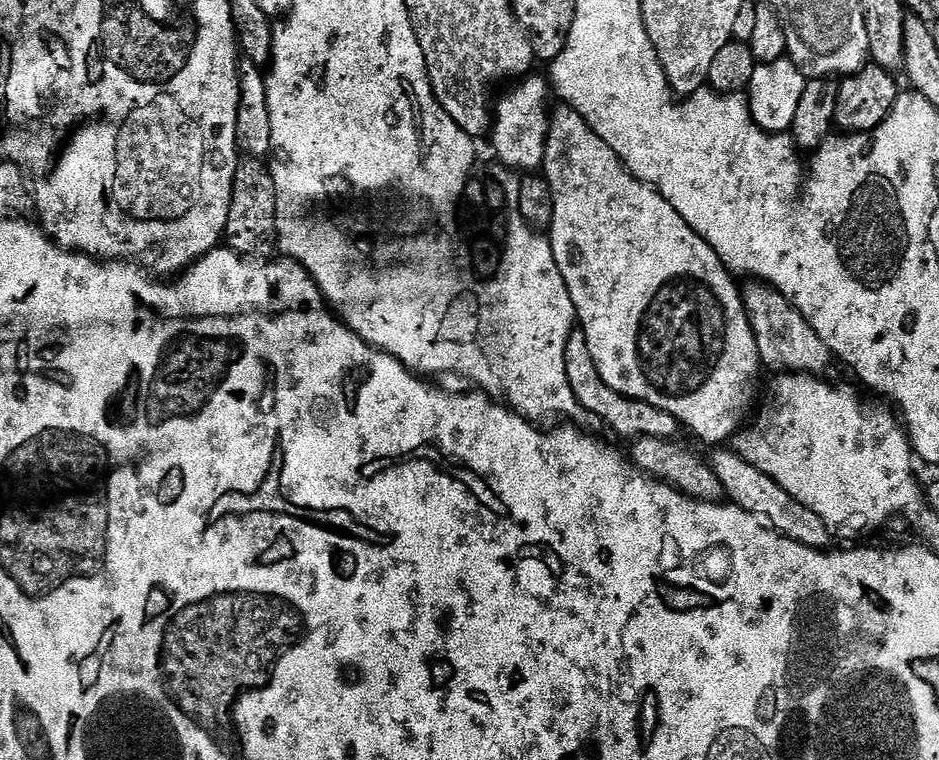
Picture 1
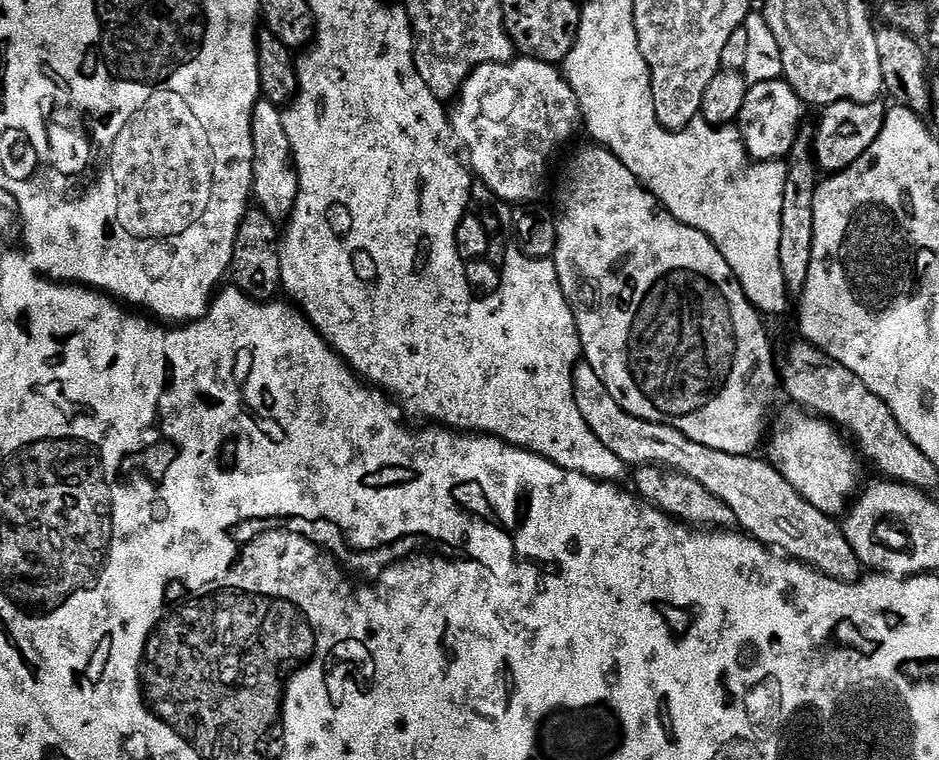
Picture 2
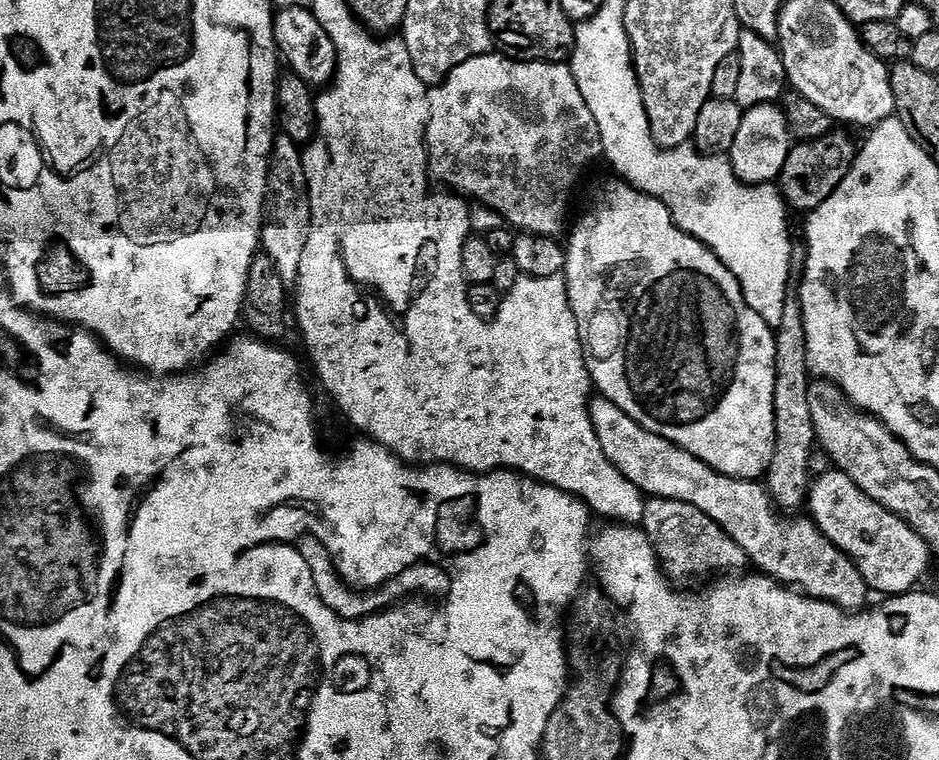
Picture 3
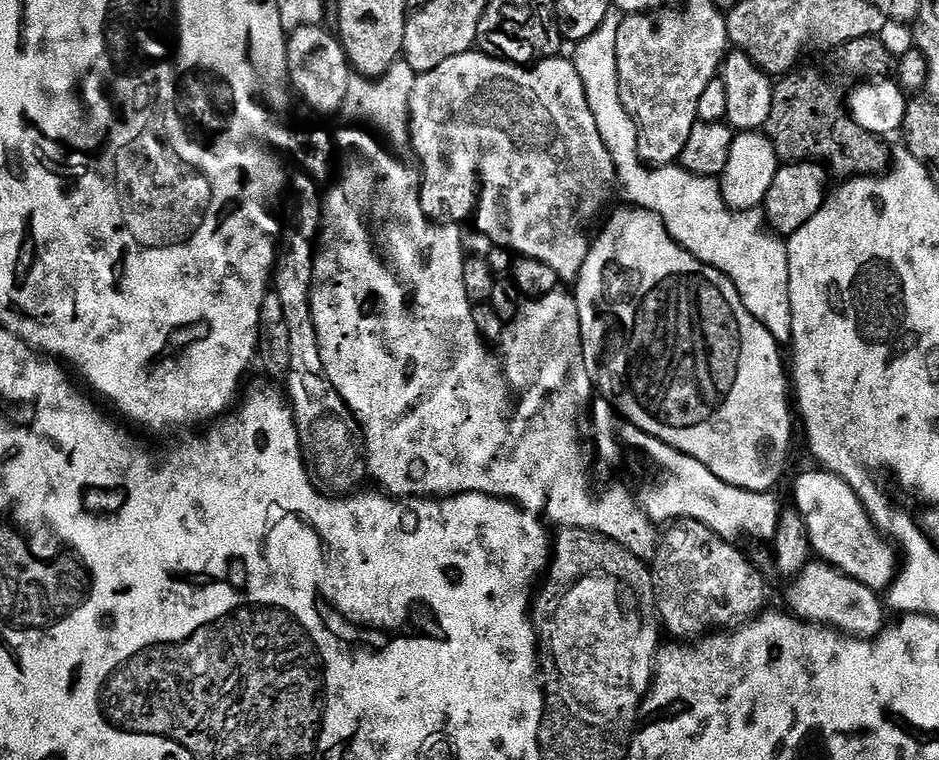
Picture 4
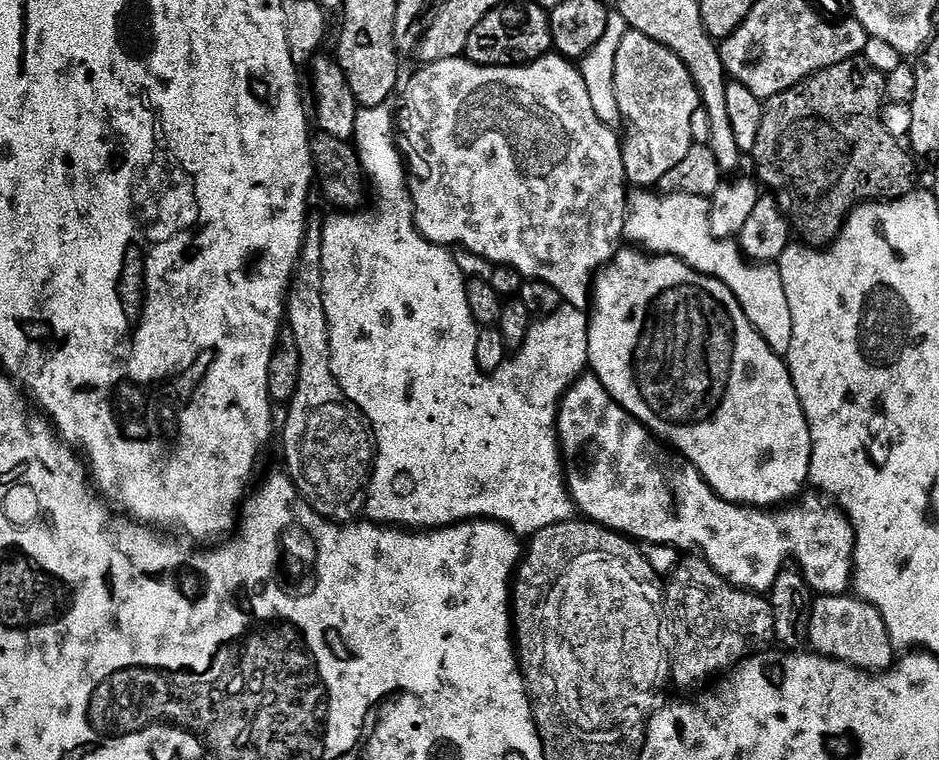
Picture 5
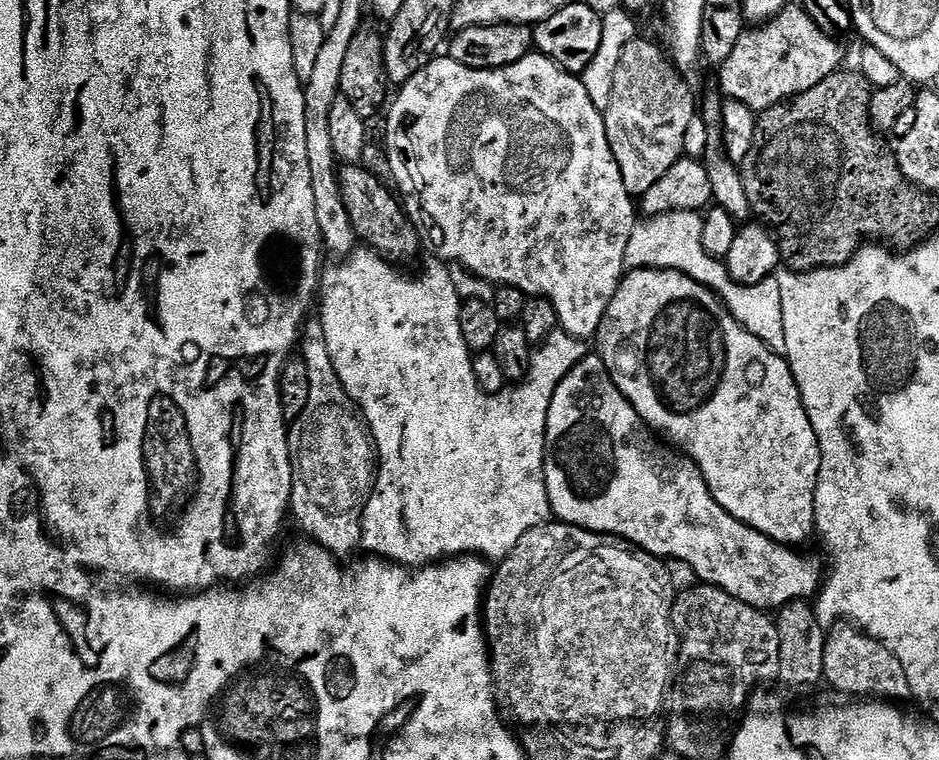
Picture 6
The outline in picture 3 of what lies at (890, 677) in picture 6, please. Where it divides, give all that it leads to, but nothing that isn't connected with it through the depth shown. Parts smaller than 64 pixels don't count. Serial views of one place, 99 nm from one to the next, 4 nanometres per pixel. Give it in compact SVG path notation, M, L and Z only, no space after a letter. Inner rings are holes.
M597 395L589 403L588 413L606 458L614 462L621 474L630 478L630 482L648 496L661 496L698 506L698 510L714 518L714 522L730 534L744 552L747 563L756 567L753 569L757 573L771 576L773 580L816 600L837 604L845 612L863 609L869 603L869 586L852 559L838 550L838 546L822 534L811 518L796 520L800 518L788 519L778 514L763 483L736 480L714 470L674 442L646 431L630 418L630 414L618 410L614 402L602 395Z

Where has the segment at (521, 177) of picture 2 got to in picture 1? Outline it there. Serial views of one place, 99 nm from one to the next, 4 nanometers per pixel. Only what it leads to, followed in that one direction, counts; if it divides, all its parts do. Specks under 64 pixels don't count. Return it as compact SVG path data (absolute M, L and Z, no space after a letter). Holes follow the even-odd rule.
M529 74L494 104L494 119L490 129L490 141L496 156L508 168L517 168L520 174L532 174L544 163L546 138L548 137L549 113L544 113L544 103L550 96L550 84L537 74Z

